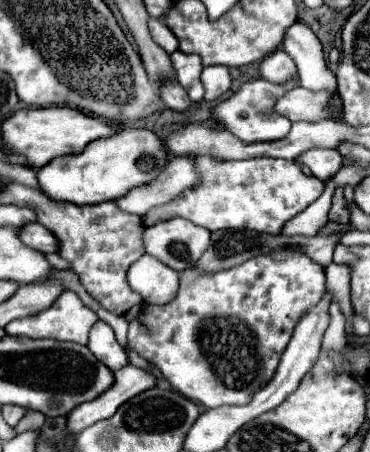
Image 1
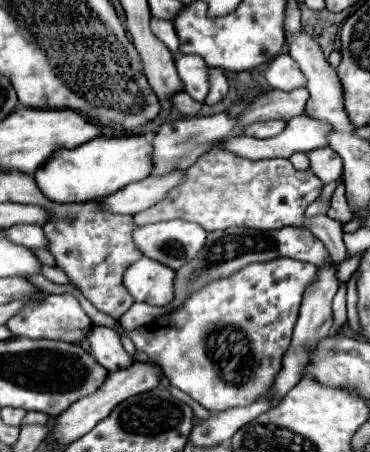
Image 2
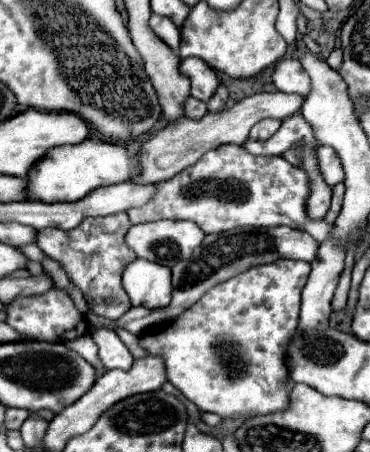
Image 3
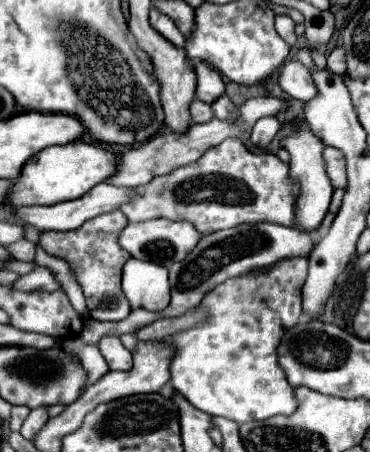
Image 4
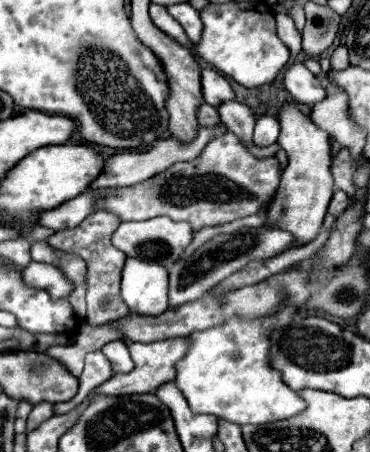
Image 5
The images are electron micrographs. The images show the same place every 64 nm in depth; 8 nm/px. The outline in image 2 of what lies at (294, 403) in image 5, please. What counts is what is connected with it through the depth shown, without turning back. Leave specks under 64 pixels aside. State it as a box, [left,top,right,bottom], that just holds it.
[130,258,318,412]

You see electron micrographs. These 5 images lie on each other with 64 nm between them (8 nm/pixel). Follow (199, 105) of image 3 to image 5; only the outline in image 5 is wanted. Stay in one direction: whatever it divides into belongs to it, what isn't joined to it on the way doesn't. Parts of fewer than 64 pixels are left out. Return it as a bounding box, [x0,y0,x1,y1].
[198,102,220,126]

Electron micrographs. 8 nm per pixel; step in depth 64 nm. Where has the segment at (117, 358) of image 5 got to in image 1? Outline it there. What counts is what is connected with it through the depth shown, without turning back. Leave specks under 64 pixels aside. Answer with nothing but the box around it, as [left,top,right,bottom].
[88,320,128,370]

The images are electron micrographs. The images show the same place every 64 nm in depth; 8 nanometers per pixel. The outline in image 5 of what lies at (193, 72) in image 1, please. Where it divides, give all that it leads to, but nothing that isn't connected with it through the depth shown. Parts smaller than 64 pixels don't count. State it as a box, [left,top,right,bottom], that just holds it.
[202,68,234,106]

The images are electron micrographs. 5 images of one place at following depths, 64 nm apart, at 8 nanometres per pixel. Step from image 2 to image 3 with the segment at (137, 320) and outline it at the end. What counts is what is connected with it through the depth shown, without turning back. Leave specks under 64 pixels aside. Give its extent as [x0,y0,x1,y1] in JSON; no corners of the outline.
[118,226,320,334]

